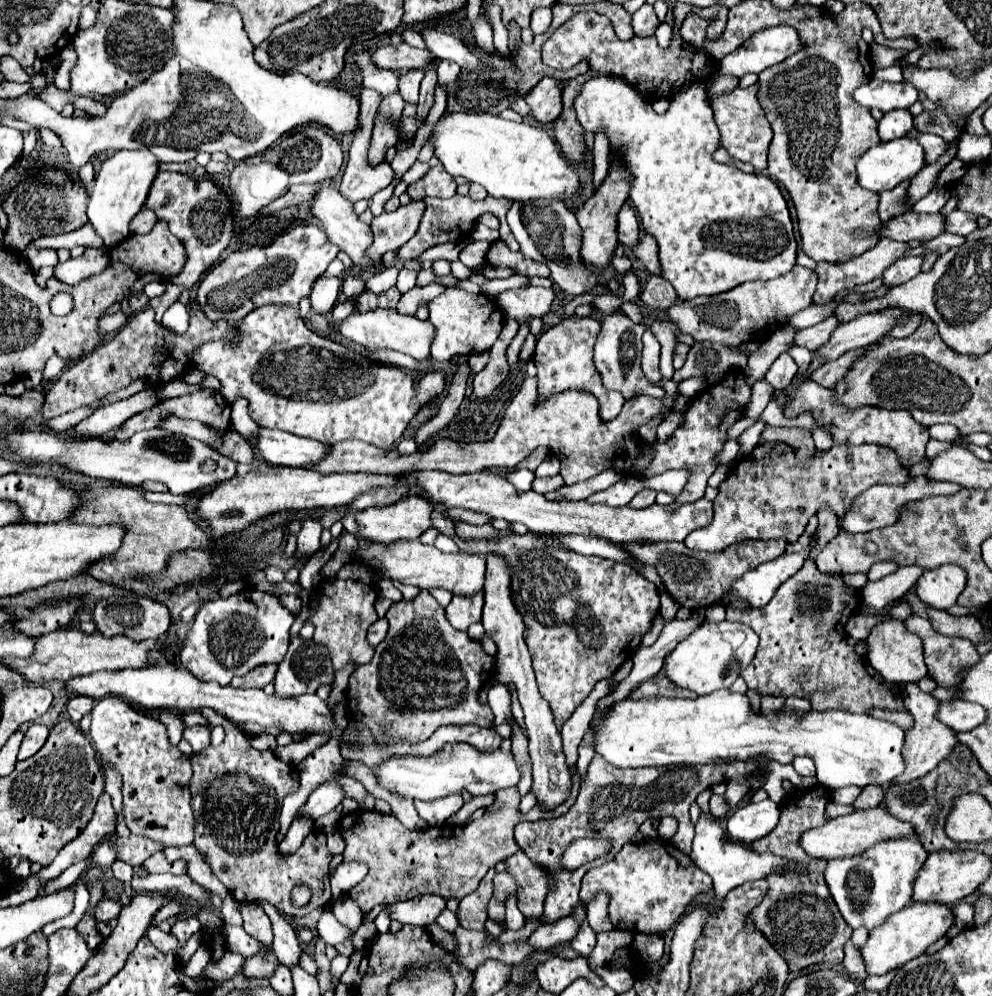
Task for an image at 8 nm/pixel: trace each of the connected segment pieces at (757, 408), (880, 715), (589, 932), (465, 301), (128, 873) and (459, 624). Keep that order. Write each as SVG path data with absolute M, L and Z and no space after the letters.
M764 379L758 381L758 383L754 383L754 387L752 387L752 397L750 397L748 405L746 405L744 415L750 417L750 419L758 419L758 417L762 415L762 411L766 409L766 405L768 405L772 399L774 399L774 387L770 387Z
M872 709L872 711L868 711L868 715L876 717L876 719L892 721L894 725L898 725L898 727L904 729L904 731L912 729L912 715L910 715L910 711L884 711L884 709Z
M585 917L577 935L571 941L571 948L586 960L596 944L596 934Z
M460 287L444 291L436 299L432 299L428 307L430 307L430 321L436 327L436 337L430 349L430 357L436 363L444 363L454 355L474 355L490 351L504 325L504 313L500 313L500 307L496 305L494 299L486 297L484 293L478 295L468 293Z
M117 860L113 863L111 869L116 879L121 880L123 883L131 882L133 875L133 867L131 865Z
M482 591L476 593L476 597L452 597L450 605L446 607L446 615L456 629L466 631L472 623L480 621L482 607L484 607Z

